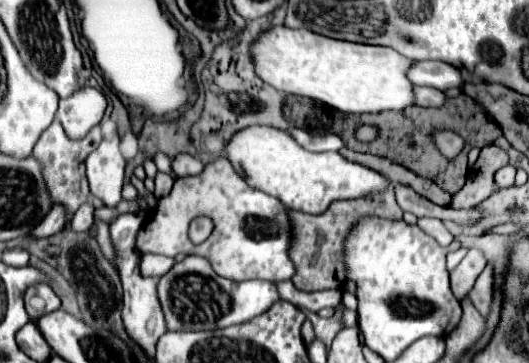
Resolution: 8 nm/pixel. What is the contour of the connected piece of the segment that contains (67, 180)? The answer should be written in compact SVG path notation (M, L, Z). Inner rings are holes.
M55 120L41 134L39 142L33 148L35 160L39 160L39 164L43 164L41 172L45 172L45 184L49 186L49 200L53 200L53 204L61 204L65 208L65 212L69 212L69 220L65 220L65 228L71 226L71 218L77 212L77 208L87 202L89 186L87 186L87 178L85 178L85 156L89 156L89 152L93 152L99 142L101 142L99 126L95 126L93 132L89 132L83 140L75 142L65 136L65 130Z

